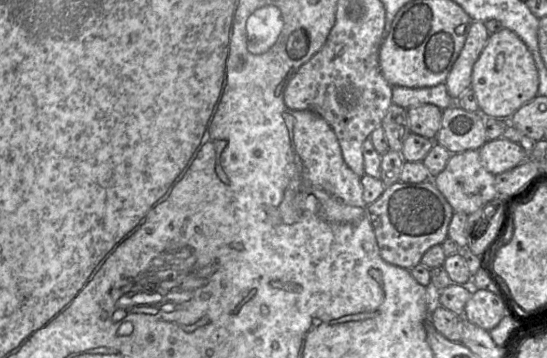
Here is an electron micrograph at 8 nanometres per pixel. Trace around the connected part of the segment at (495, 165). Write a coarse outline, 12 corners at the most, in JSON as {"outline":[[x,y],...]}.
{"outline":[[504,137],[478,151],[493,175],[529,158],[529,144]]}

